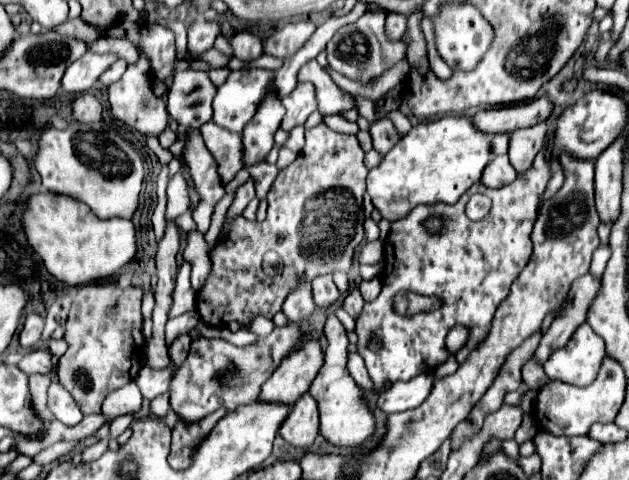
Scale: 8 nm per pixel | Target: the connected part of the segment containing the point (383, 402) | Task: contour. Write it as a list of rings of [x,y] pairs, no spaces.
[[[425,372],[421,376],[415,376],[409,382],[395,382],[389,390],[383,390],[377,398],[377,406],[385,414],[403,412],[407,408],[417,408],[431,392],[433,386],[433,374]]]

